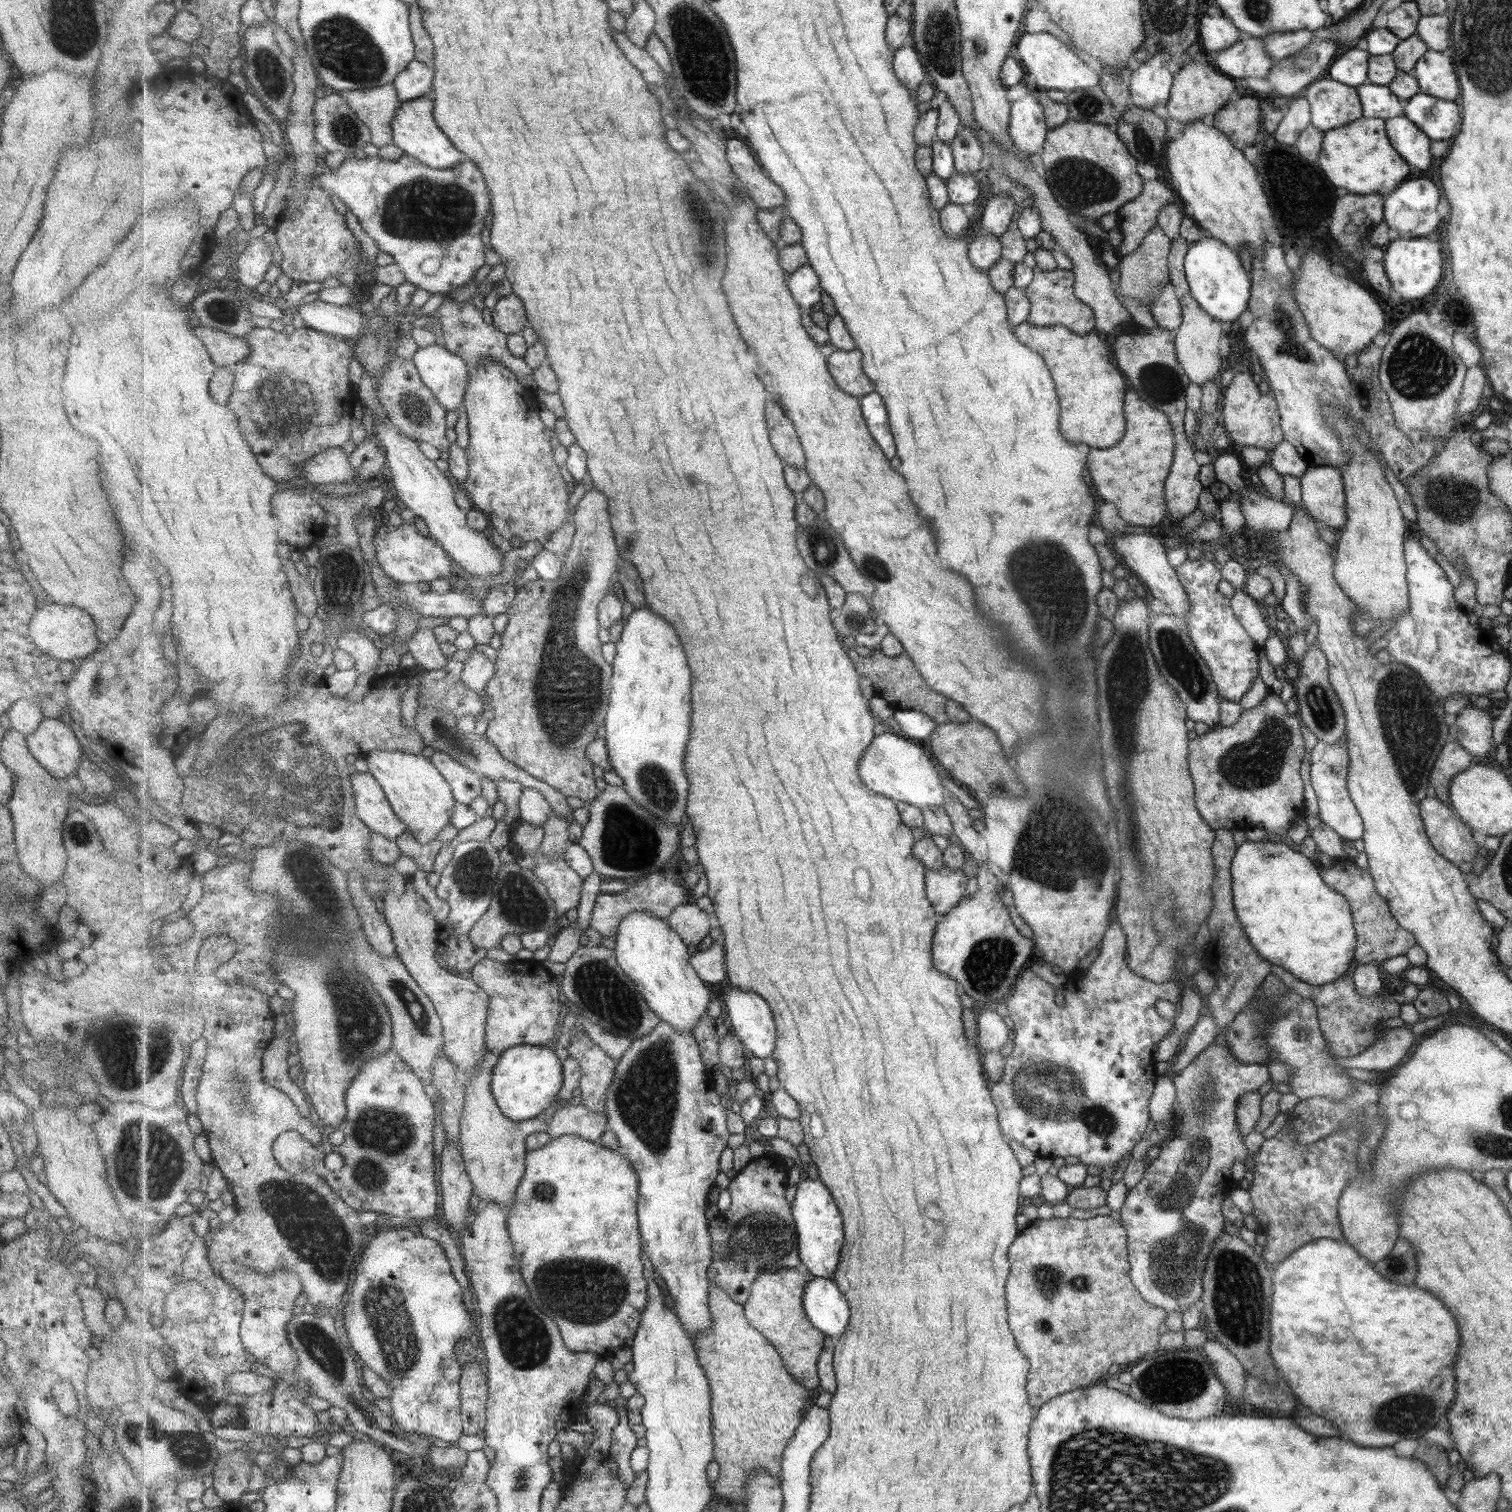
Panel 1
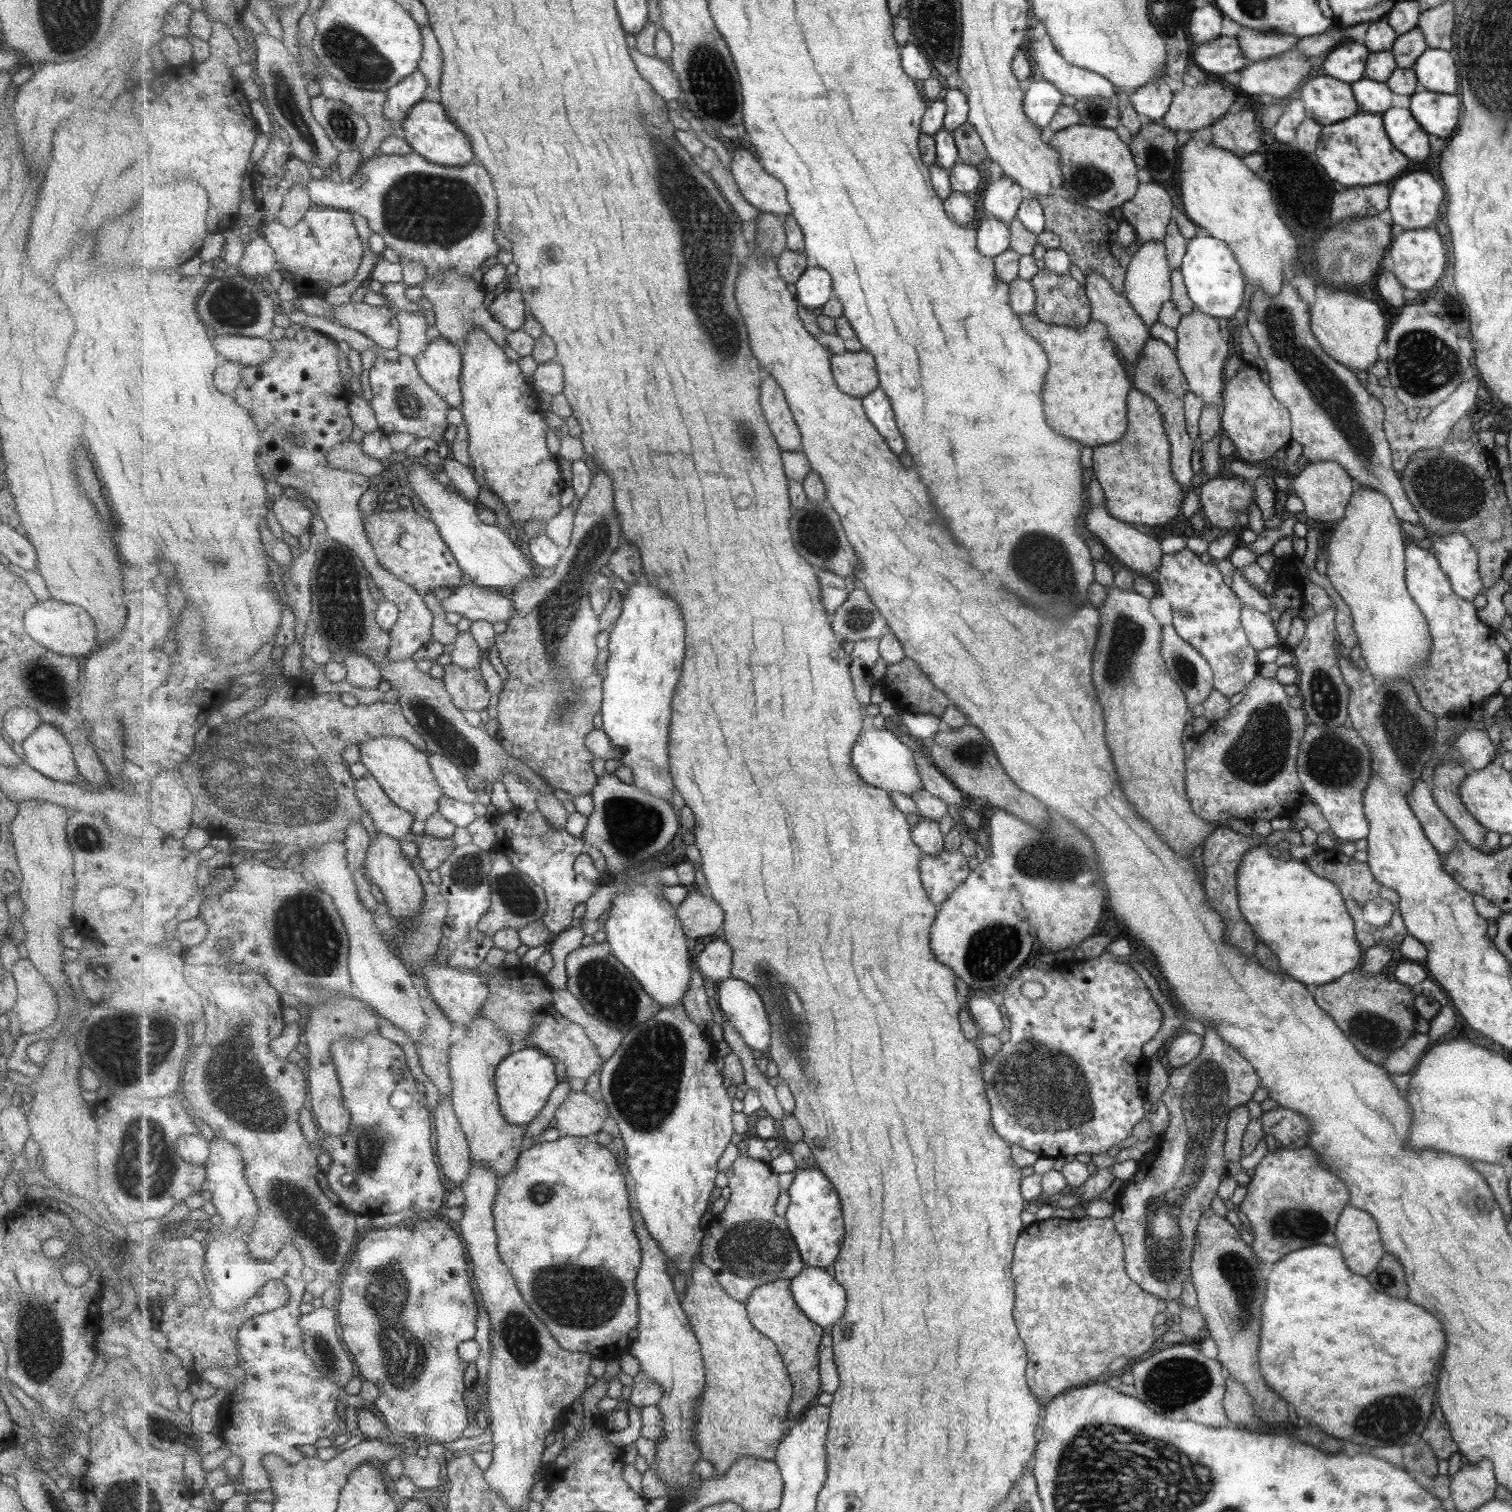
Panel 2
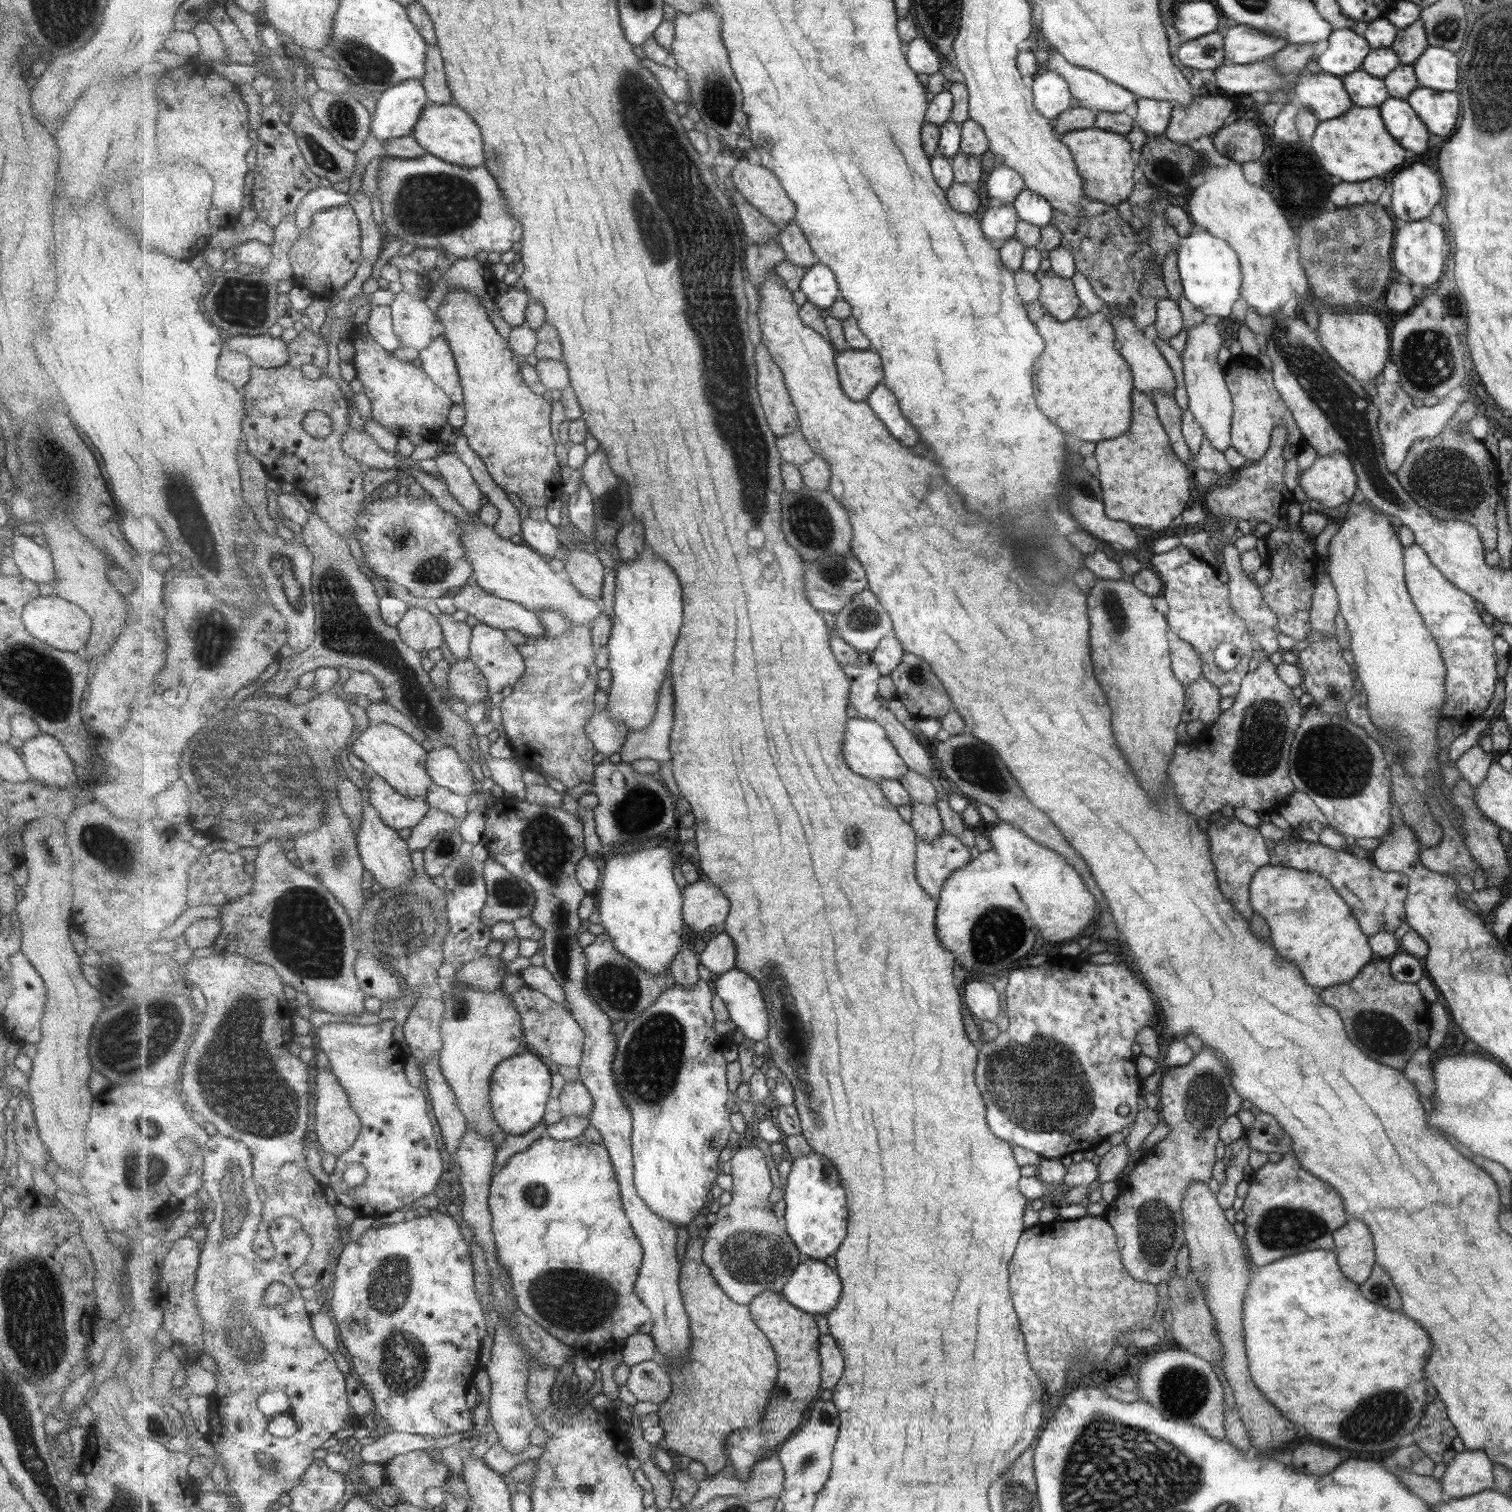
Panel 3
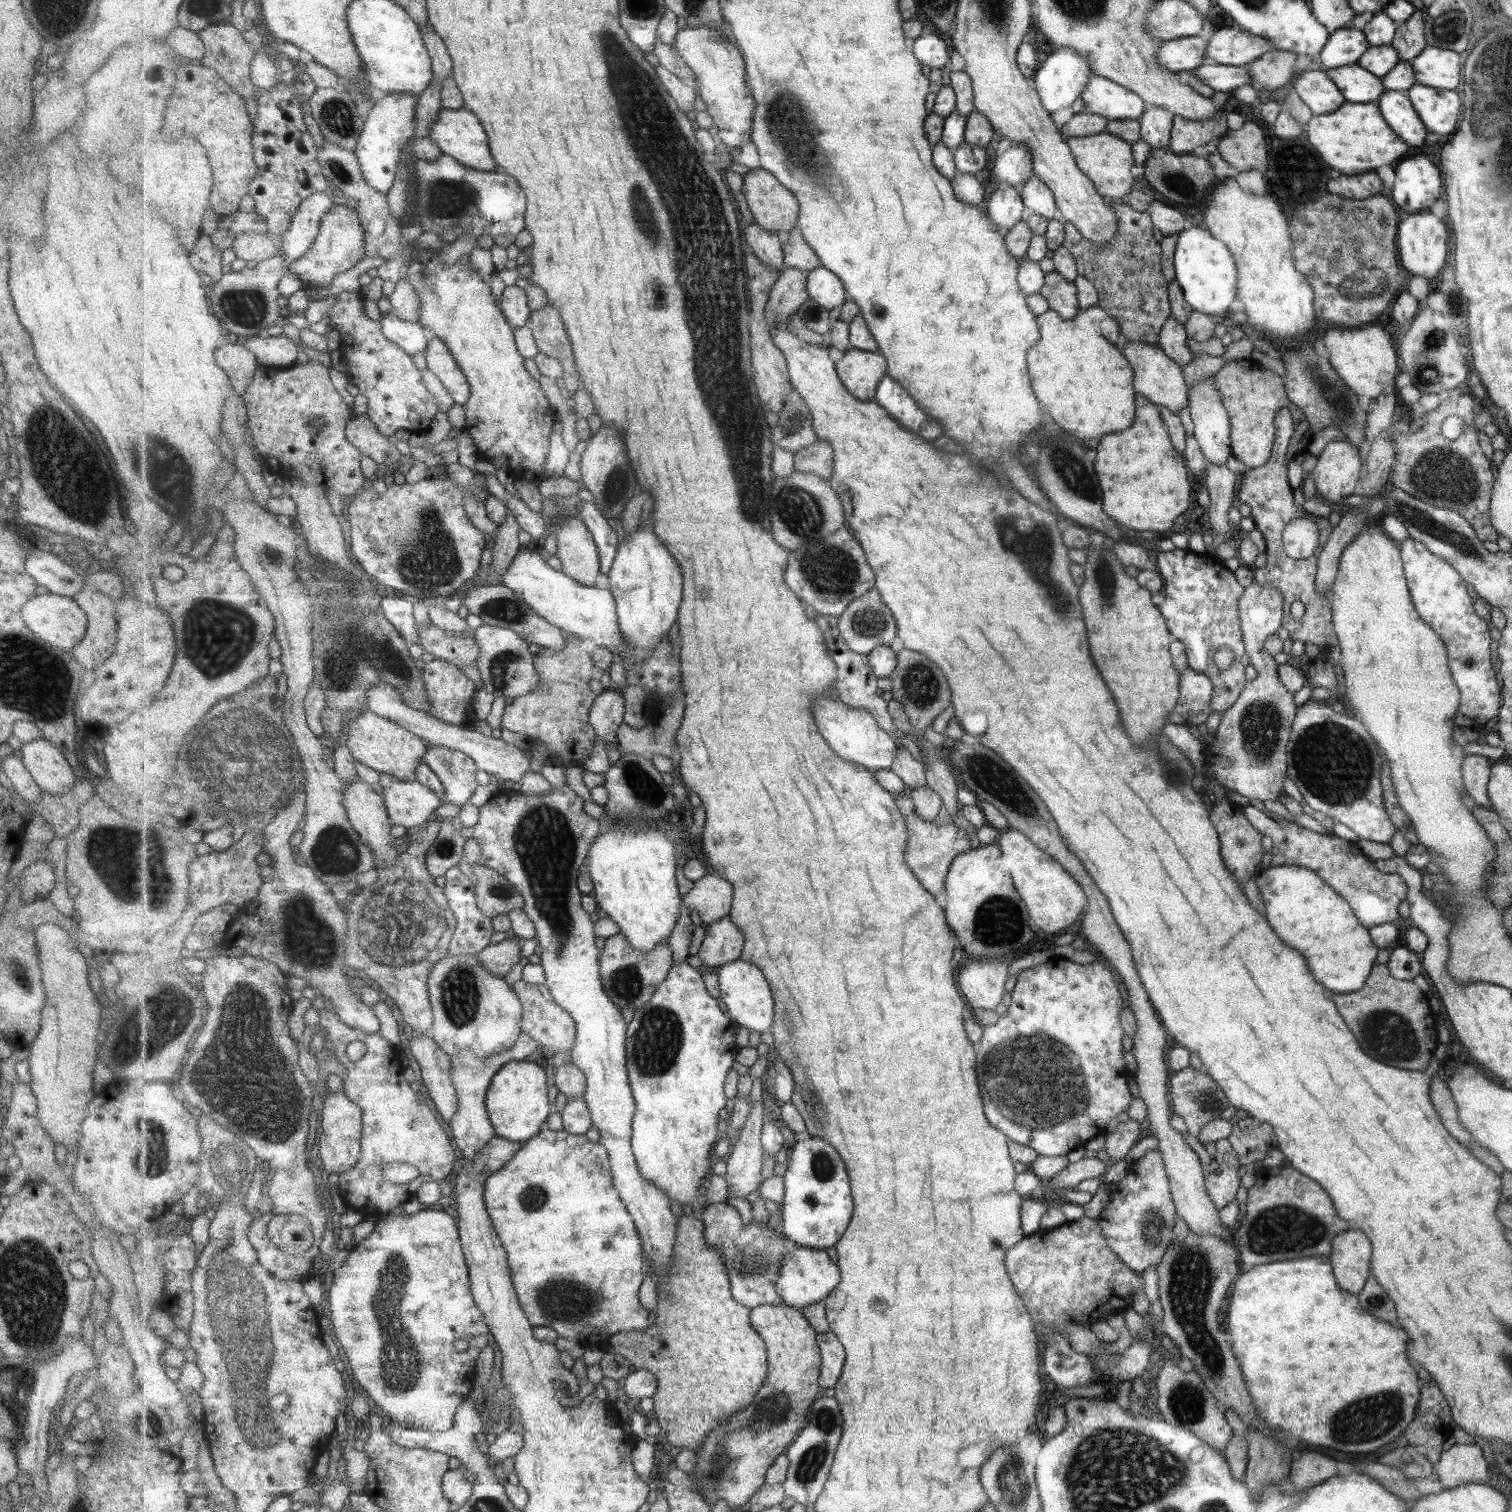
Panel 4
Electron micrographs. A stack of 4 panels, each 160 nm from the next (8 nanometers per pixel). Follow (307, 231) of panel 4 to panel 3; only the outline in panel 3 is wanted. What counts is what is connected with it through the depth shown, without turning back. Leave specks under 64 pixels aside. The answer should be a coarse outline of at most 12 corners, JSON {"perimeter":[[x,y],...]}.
{"perimeter":[[319,186],[296,210],[303,234],[315,213],[345,206],[351,193]]}

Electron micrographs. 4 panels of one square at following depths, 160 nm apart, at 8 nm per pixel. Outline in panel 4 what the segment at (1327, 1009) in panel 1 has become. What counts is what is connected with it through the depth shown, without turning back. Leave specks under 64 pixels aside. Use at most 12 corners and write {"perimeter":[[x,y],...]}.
{"perimeter":[[1374,963],[1329,993],[1363,1052],[1421,1071],[1435,1050],[1423,992]]}

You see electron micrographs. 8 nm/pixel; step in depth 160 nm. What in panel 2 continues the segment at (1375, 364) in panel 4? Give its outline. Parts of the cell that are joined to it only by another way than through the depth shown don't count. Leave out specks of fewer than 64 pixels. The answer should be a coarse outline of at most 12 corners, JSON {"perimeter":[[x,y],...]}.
{"perimeter":[[1319,290],[1310,331],[1347,369],[1367,370],[1385,336],[1379,308]]}

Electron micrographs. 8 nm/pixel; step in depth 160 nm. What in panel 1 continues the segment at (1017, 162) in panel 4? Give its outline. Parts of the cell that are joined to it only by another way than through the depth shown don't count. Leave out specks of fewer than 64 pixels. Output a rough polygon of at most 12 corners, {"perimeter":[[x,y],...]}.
{"perimeter":[[993,195],[980,218],[982,233],[999,238],[1018,209],[1010,196]]}

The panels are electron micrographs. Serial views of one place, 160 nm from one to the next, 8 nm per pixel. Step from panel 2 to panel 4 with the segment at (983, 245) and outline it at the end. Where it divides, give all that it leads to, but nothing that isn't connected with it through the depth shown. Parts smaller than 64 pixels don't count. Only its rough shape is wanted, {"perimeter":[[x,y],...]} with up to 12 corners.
{"perimeter":[[1000,185],[985,206],[1003,236],[1020,221],[1019,191]]}

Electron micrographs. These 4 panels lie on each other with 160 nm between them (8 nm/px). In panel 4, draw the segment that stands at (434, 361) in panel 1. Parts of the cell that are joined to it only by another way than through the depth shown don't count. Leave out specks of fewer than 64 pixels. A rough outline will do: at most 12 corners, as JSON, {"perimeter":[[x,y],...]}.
{"perimeter":[[433,336],[428,369],[454,403],[467,405],[471,386],[447,344]]}

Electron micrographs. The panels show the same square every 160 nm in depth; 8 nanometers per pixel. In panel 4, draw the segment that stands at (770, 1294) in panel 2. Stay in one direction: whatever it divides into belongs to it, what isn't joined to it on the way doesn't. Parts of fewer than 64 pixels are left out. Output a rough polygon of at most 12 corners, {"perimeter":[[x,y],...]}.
{"perimeter":[[752,1309],[769,1375],[697,1453],[715,1506],[747,1504],[822,1395],[806,1314]]}

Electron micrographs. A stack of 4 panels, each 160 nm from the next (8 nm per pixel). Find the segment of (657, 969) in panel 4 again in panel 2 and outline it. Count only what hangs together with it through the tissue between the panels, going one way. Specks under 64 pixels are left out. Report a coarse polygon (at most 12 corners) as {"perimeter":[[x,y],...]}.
{"perimeter":[[593,942],[568,956],[566,990],[627,1033],[663,1009]]}

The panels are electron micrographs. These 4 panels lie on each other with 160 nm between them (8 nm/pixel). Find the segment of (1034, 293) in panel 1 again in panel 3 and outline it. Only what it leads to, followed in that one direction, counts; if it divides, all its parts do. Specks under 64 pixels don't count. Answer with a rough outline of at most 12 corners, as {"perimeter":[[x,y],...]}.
{"perimeter":[[1051,270],[1032,275],[1038,301],[1058,321],[1073,319],[1081,303],[1073,281]]}

